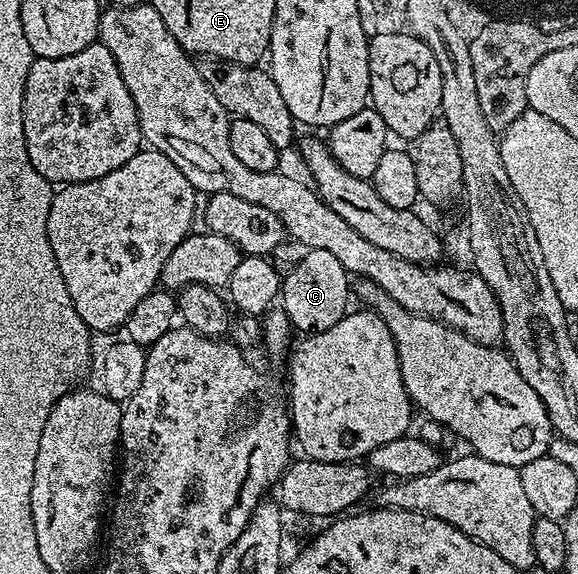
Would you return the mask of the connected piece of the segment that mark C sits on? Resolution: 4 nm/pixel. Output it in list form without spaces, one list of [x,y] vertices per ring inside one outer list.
[[[309,248],[303,255],[304,257],[289,270],[288,277],[284,280],[284,285],[281,288],[279,285],[279,307],[284,311],[288,323],[292,325],[297,333],[311,334],[313,332],[321,332],[322,330],[330,330],[330,326],[334,326],[334,322],[338,322],[349,311],[350,273],[342,266],[342,262],[338,262],[338,258],[334,258],[334,254],[330,254],[330,250],[314,250]]]

